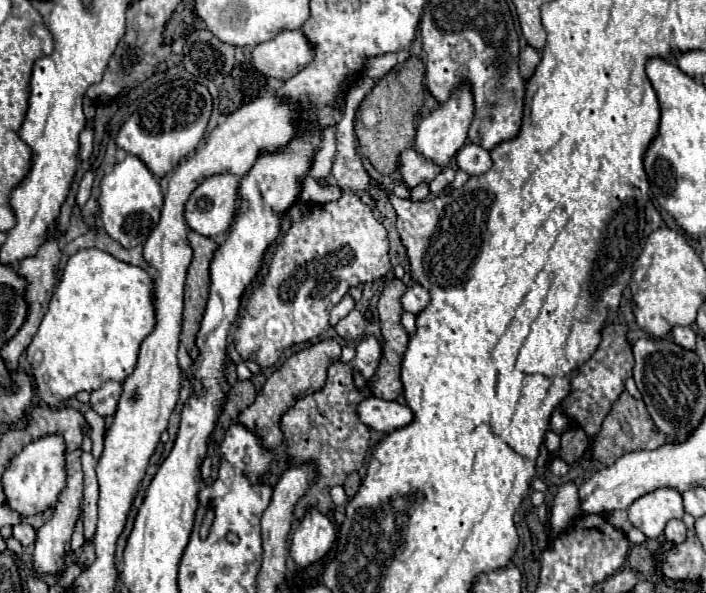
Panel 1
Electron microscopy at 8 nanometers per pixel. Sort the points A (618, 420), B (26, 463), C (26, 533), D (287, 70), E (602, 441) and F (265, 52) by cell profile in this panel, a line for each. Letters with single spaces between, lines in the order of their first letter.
A E
B
C
D F

